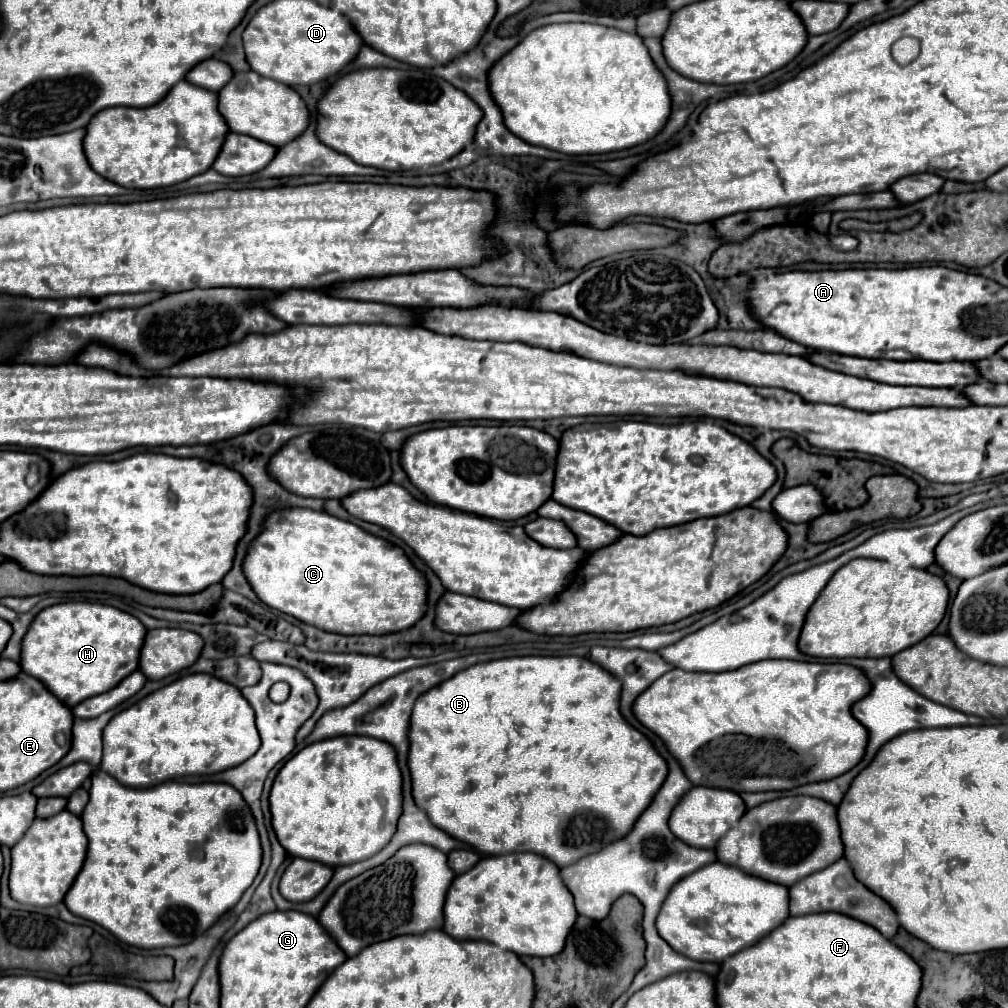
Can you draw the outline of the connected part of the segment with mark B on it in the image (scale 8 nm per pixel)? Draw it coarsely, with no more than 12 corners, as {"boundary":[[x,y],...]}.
{"boundary":[[580,656],[470,666],[410,718],[414,800],[564,868],[668,768]]}

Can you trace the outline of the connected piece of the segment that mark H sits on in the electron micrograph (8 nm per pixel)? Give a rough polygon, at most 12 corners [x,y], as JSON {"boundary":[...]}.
{"boundary":[[94,602],[44,608],[20,666],[68,708],[138,668],[146,628]]}

